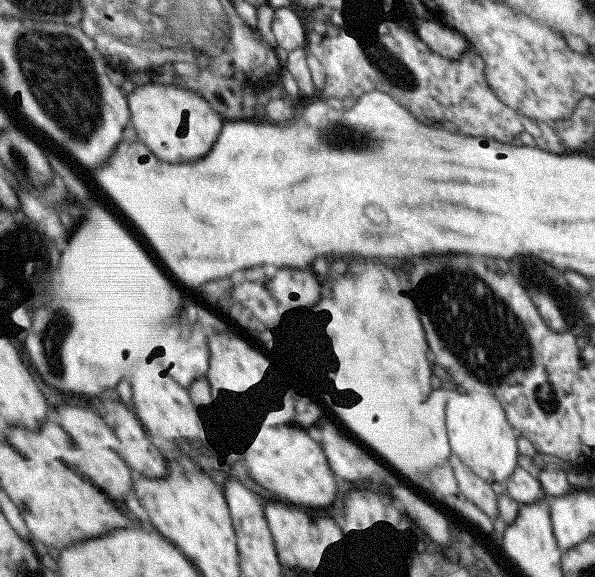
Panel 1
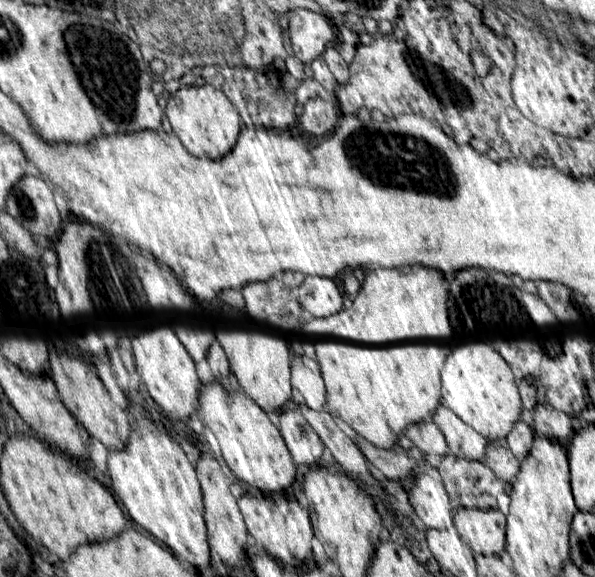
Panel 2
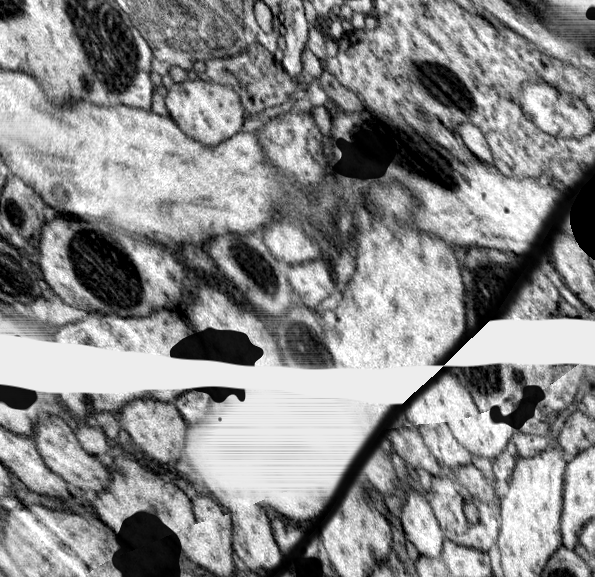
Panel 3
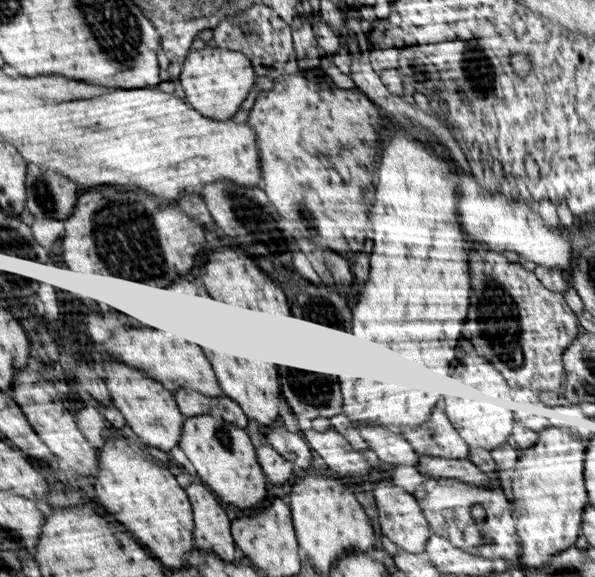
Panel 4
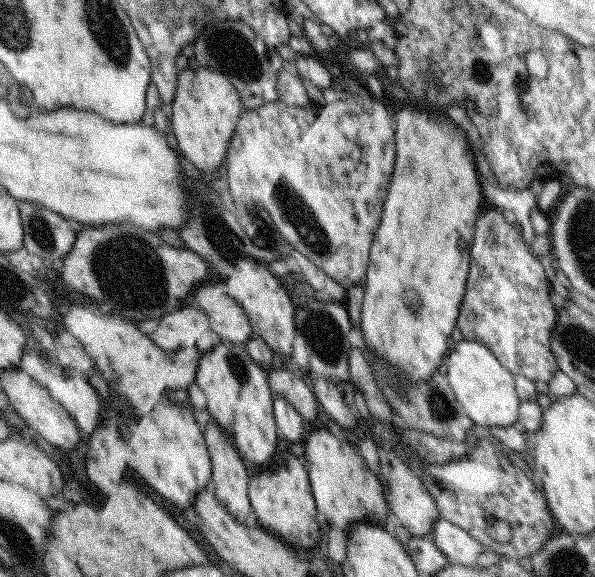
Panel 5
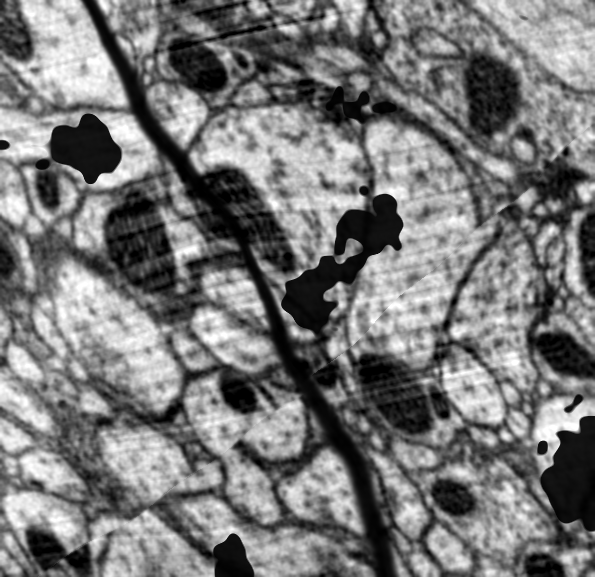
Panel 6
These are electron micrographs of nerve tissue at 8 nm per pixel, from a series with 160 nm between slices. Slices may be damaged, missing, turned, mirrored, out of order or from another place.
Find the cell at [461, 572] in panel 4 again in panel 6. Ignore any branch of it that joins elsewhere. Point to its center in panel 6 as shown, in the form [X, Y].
[440, 542]

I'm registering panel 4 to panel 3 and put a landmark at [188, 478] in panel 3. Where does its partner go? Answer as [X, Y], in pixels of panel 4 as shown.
[186, 472]

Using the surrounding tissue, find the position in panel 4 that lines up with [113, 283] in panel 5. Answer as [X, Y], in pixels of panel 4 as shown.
[117, 246]

